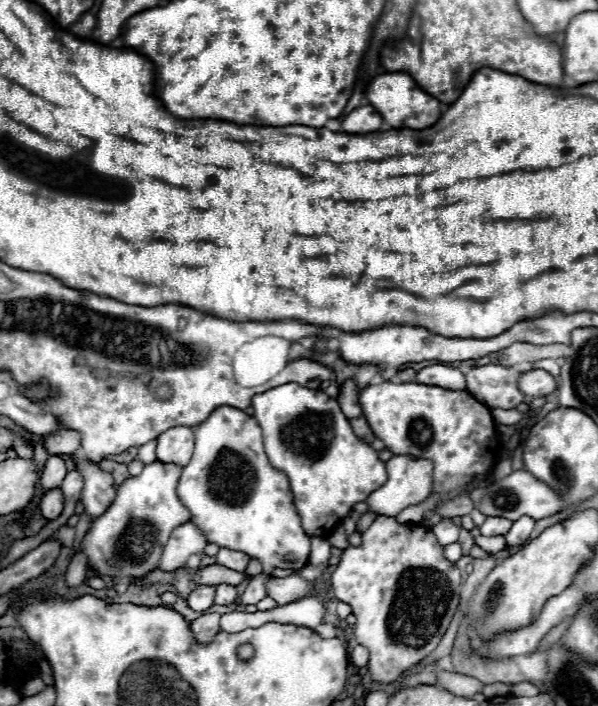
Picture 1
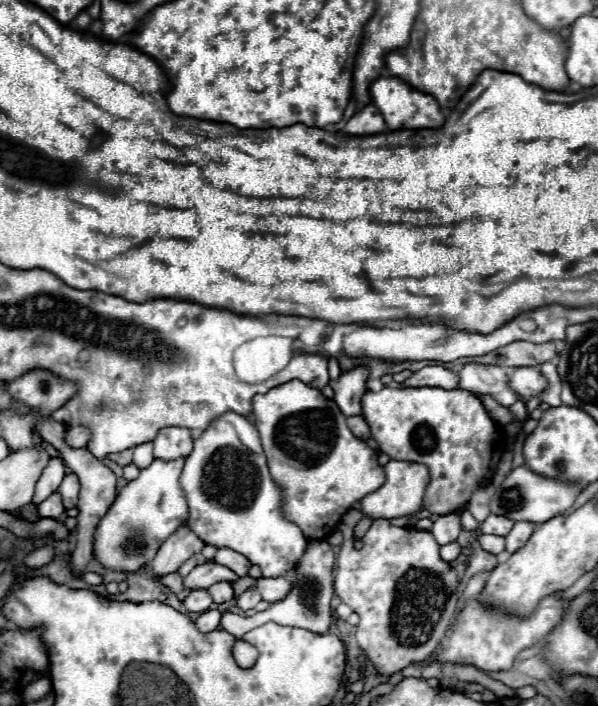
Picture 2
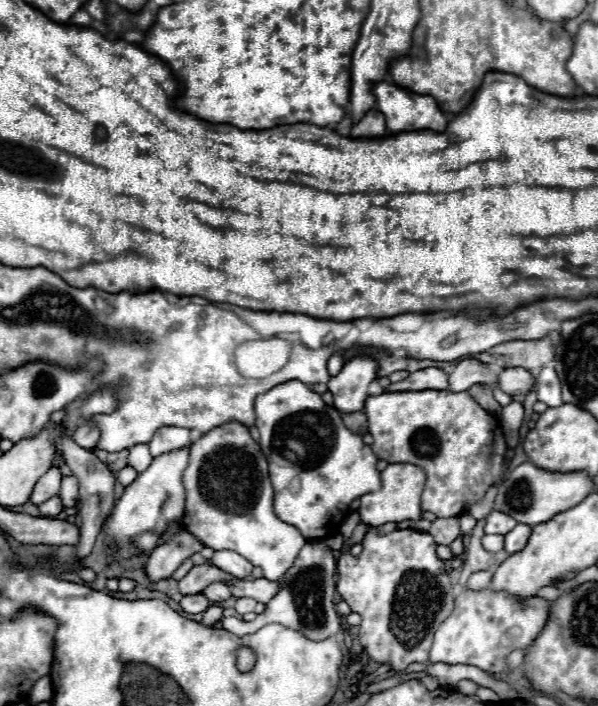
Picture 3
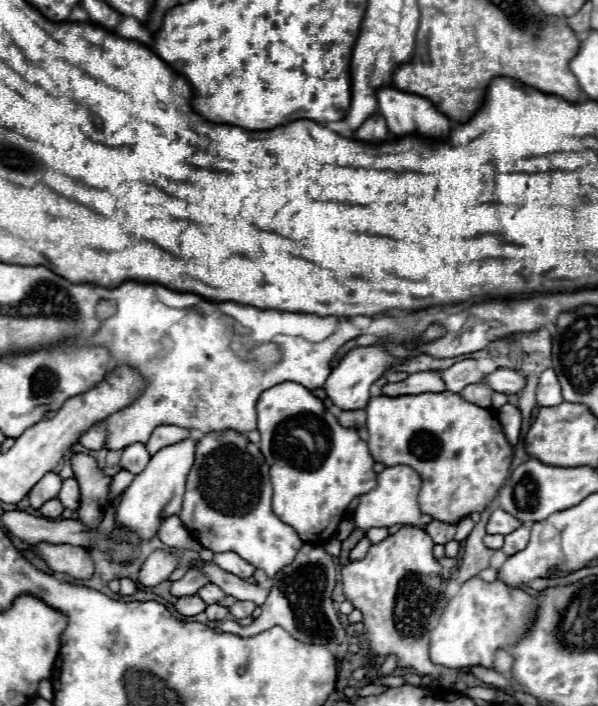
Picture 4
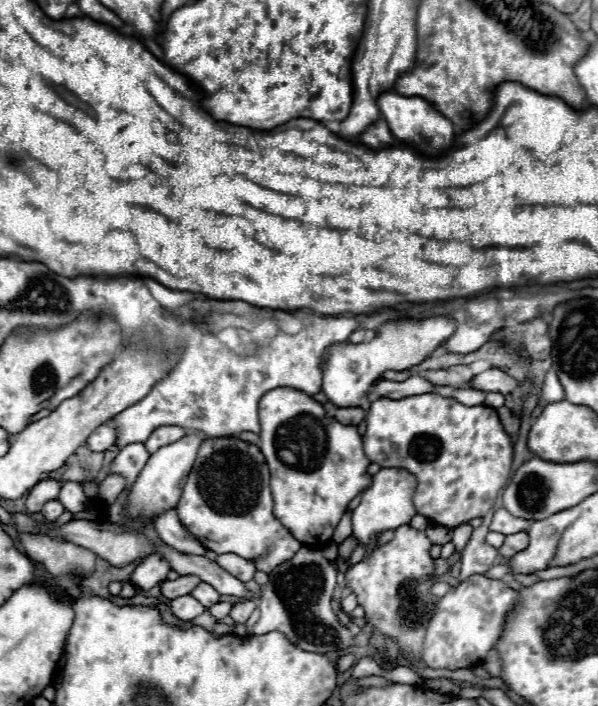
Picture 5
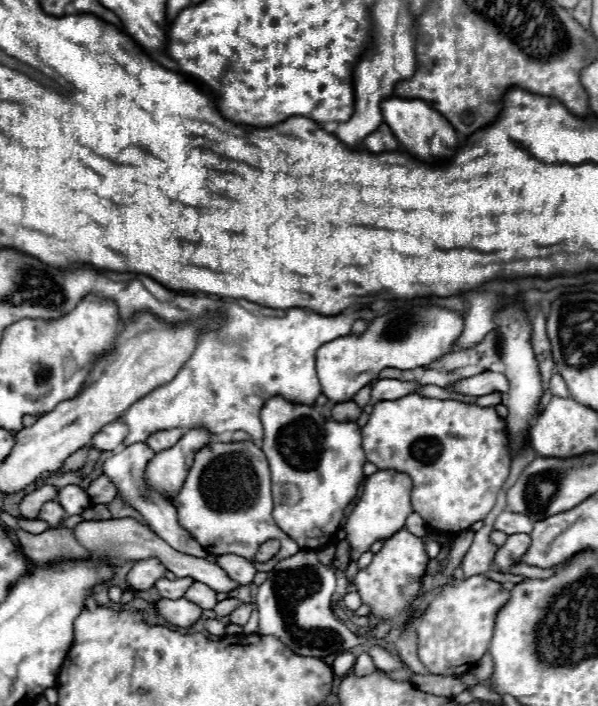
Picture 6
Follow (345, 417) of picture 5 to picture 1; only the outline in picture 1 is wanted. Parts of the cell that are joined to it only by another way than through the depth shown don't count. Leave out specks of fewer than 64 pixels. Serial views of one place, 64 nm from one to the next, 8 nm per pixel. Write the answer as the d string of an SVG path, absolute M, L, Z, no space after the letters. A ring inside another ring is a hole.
M362 416L362 418L352 418L350 424L352 424L354 434L356 434L360 440L364 440L366 444L372 444L372 442L376 440L376 436L374 436L374 432L370 430L370 426L368 426L368 422L366 422L364 416Z

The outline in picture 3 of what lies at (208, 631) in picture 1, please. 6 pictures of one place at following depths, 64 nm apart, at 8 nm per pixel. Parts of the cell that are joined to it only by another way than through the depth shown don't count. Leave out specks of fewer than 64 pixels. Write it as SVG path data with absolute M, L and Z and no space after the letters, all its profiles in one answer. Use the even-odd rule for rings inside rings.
M210 606L210 610L206 610L206 614L204 614L204 618L202 618L200 624L208 626L208 628L216 626L216 624L222 620L222 612L224 612L224 610L222 610L220 606Z

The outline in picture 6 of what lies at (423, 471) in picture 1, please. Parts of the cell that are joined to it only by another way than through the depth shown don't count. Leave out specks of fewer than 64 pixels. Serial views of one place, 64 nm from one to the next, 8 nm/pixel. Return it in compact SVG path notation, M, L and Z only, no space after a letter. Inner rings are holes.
M378 470L376 474L366 478L360 502L354 506L350 518L346 520L346 526L344 526L346 540L352 546L352 554L350 554L352 560L358 560L360 554L370 550L370 546L376 540L390 538L394 532L404 528L406 518L414 512L412 502L410 502L410 494L412 494L412 478L404 472Z

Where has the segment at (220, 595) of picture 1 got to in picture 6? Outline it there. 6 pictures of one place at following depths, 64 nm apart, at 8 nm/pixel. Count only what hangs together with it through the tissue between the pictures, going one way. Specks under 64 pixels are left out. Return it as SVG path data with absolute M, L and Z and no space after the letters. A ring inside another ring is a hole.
M194 582L194 586L190 586L190 590L184 594L184 598L198 604L202 610L212 610L218 602L216 592L210 590L210 586L202 586L202 582Z

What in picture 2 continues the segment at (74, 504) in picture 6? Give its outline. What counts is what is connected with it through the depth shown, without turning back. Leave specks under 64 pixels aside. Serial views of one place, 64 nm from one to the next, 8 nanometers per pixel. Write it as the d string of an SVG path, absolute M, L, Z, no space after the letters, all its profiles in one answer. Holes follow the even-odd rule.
M68 474L68 476L62 480L58 492L62 494L64 508L66 508L66 510L74 508L74 506L78 504L78 494L80 494L80 480L78 480L78 476L76 476L76 474Z

